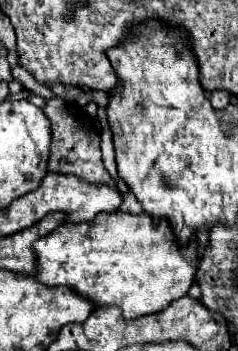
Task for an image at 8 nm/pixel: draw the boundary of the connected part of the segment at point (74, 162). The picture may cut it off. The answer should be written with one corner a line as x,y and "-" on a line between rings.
54,97
46,101
44,113
50,117
50,123
52,123
52,149
50,149
48,169
52,173
76,175
88,183
104,183
110,187
118,187
104,167
102,153
100,153
100,133
92,125
92,119
86,115
86,111
82,107
74,107
66,103
60,97

